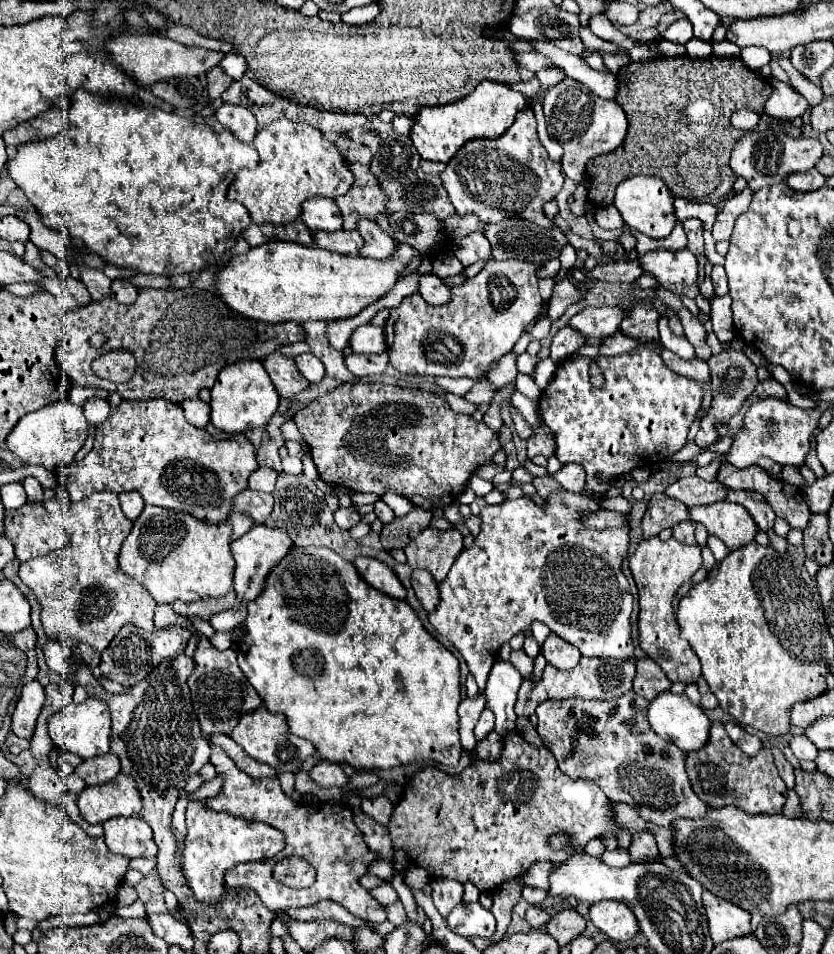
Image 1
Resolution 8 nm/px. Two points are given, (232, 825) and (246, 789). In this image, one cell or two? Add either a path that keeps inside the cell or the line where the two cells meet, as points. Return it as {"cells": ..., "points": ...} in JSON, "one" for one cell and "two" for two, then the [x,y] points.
{"cells":"two","points":[[204,800],[206,806],[210,807],[210,810],[226,811],[243,819],[268,823],[271,827],[275,827],[275,829],[285,834],[285,842]]}

